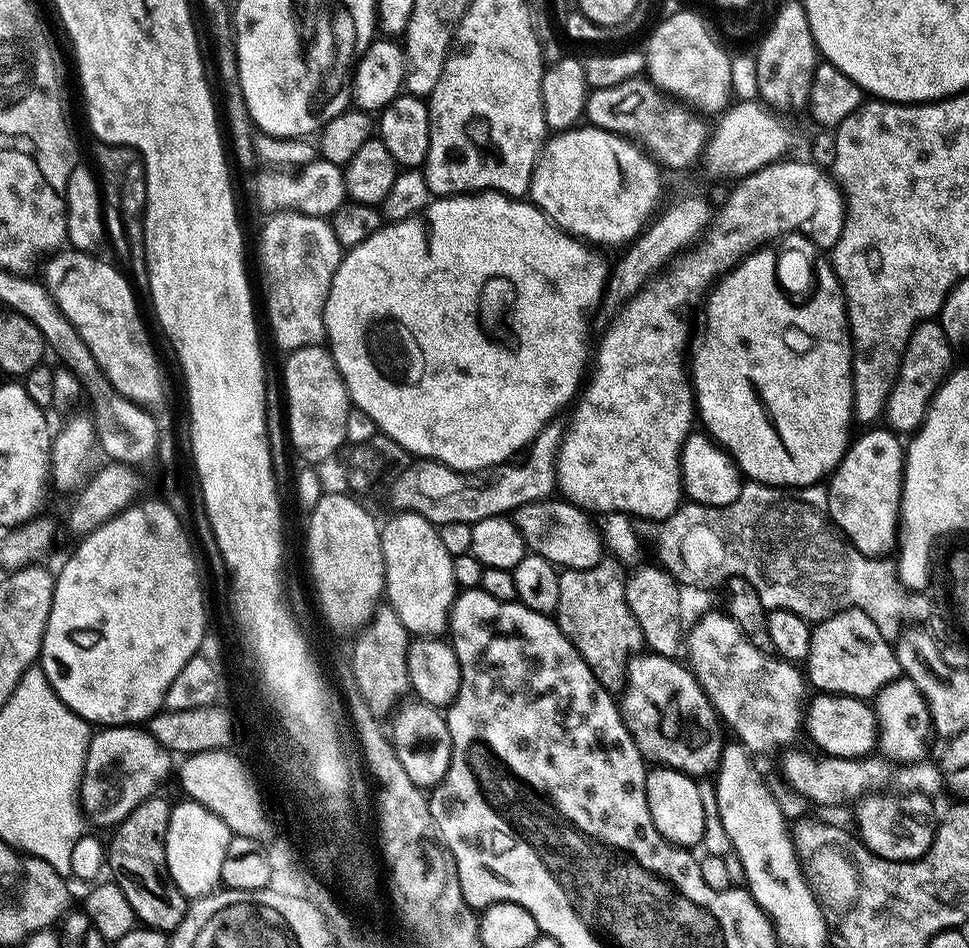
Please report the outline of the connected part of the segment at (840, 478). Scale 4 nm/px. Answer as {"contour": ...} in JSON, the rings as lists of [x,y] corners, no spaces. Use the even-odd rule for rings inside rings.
{"contour":[[[872,426],[860,437],[853,439],[848,445],[848,451],[840,459],[839,466],[831,473],[827,481],[828,512],[832,520],[844,536],[862,554],[867,556],[889,555],[888,551],[895,549],[898,544],[898,529],[900,526],[900,499],[904,497],[904,458],[906,455],[905,445],[900,444],[901,437],[887,427]]]}

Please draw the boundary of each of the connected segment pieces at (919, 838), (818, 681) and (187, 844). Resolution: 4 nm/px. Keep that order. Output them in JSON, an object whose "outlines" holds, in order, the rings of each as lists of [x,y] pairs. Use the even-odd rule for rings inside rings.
{"outlines":[[[[913,792],[898,799],[892,796],[874,794],[867,797],[858,812],[858,832],[861,843],[865,844],[875,856],[888,861],[908,861],[910,856],[916,861],[916,854],[924,850],[928,834],[935,834],[936,817],[932,798],[922,792]]],[[[851,608],[845,612],[839,612],[830,618],[819,621],[812,628],[810,650],[806,661],[806,676],[810,681],[811,687],[813,684],[816,690],[821,693],[875,698],[886,685],[900,675],[900,663],[896,657],[895,647],[889,640],[882,638],[878,626],[874,626],[874,622],[870,622],[870,618],[862,610]]],[[[187,798],[181,801],[180,805],[177,803],[173,807],[170,814],[170,826],[166,834],[166,862],[178,890],[182,890],[182,894],[189,898],[199,898],[217,891],[222,874],[222,862],[228,857],[228,843],[234,840],[234,833],[228,829],[226,822],[222,822],[222,818],[218,818],[218,814],[214,814],[206,806],[196,804]]]]}

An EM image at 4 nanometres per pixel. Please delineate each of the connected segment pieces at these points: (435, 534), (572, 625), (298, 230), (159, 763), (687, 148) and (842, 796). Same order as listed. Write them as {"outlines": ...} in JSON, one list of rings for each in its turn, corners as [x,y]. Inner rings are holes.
{"outlines":[[[[400,510],[395,514],[397,516],[390,517],[386,522],[383,521],[380,529],[387,603],[396,611],[398,618],[402,618],[409,633],[420,638],[439,637],[447,629],[452,602],[458,595],[454,570],[452,569],[453,556],[446,554],[446,549],[442,547],[439,527],[426,518],[422,518],[422,514],[407,510]]],[[[601,558],[586,570],[570,568],[561,571],[554,619],[568,641],[580,649],[600,685],[608,692],[619,693],[628,679],[628,661],[645,647],[642,630],[626,602],[624,565],[615,558]],[[584,616],[596,616],[598,623],[608,623],[608,632],[612,636],[600,636],[598,629],[584,628]]],[[[276,212],[268,220],[260,238],[260,260],[266,278],[266,308],[274,340],[284,352],[319,344],[326,336],[323,316],[326,298],[344,250],[331,223],[323,217]]],[[[104,726],[99,729],[100,733],[93,735],[88,742],[88,753],[86,754],[86,762],[84,763],[84,773],[80,779],[80,791],[78,793],[78,801],[80,803],[80,810],[86,817],[89,825],[97,824],[100,828],[111,829],[113,826],[120,824],[130,814],[130,810],[134,810],[134,806],[138,806],[146,798],[157,795],[160,783],[168,776],[168,771],[173,771],[174,768],[174,756],[173,753],[166,751],[166,749],[153,738],[149,732],[140,726]]],[[[643,75],[631,76],[626,82],[618,82],[618,86],[593,88],[588,94],[586,120],[591,127],[627,136],[647,150],[657,165],[665,169],[688,168],[705,155],[710,124],[703,118],[696,108],[669,96]]],[[[794,752],[784,762],[784,772],[788,775],[793,790],[816,804],[840,804],[843,800],[856,799],[859,801],[875,793],[879,789],[876,787],[888,776],[887,770],[884,769],[885,761],[880,758],[877,758],[878,760],[872,760],[873,758],[847,760],[841,756],[827,754],[820,754],[817,757],[815,760],[804,752]]]]}

